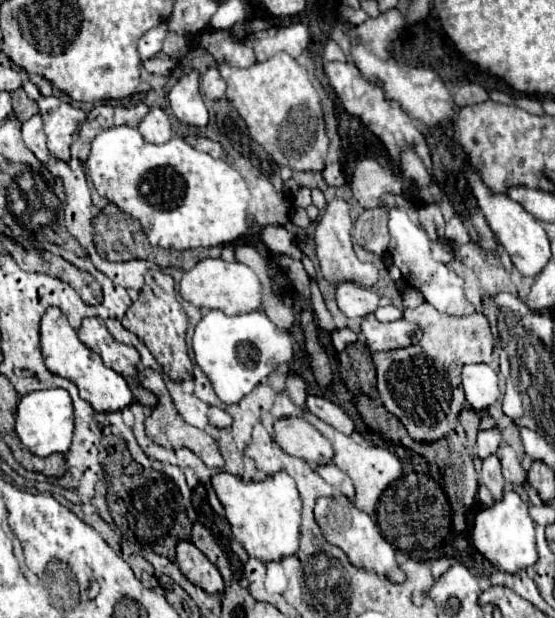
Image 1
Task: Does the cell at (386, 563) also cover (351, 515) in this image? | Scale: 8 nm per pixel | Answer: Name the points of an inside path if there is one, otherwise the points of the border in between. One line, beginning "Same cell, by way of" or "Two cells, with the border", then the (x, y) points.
Same cell, by way of (373, 555), (369, 525)

